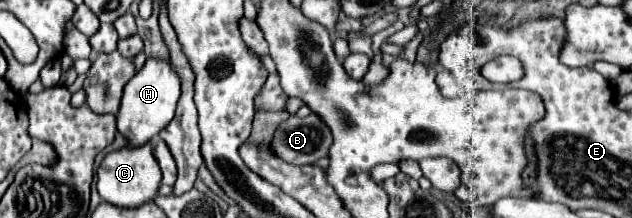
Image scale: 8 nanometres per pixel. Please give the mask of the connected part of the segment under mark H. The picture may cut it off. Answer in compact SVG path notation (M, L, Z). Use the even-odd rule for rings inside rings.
M147 58L145 66L125 84L121 108L117 114L117 130L129 140L131 146L143 146L157 136L173 118L177 100L181 96L181 80L171 60Z

